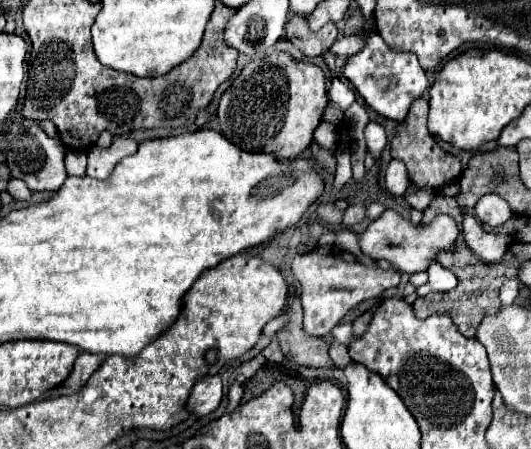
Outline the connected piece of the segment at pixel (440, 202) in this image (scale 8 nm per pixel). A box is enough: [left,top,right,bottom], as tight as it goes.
[422,195,464,223]

